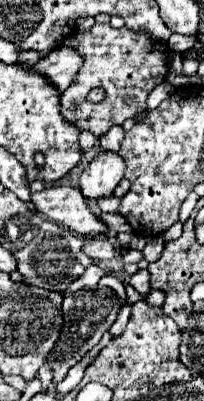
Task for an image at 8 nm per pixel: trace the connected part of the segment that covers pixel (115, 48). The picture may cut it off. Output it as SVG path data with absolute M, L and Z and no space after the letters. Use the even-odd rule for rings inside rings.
M97 24L87 32L75 32L65 38L69 48L75 48L83 56L83 70L77 72L71 86L61 94L61 116L63 120L75 124L79 130L89 130L95 138L101 138L109 132L111 126L123 124L129 118L147 110L147 96L131 94L137 92L151 92L159 86L167 76L167 60L169 60L169 46L165 42L157 42L147 32L131 32L129 28L113 28L109 24ZM145 58L151 58L147 62ZM159 66L159 76L153 76L153 70ZM93 88L103 88L105 98L99 104L87 102L87 94Z

